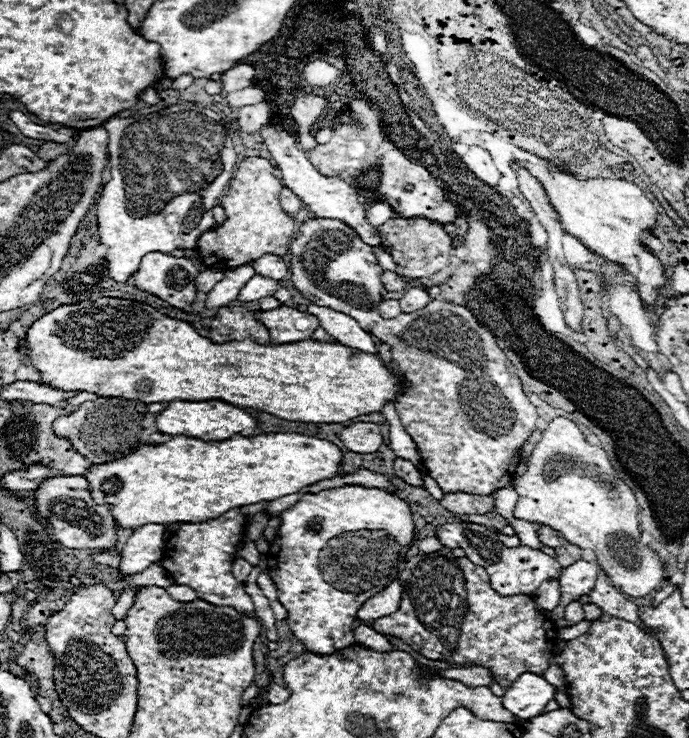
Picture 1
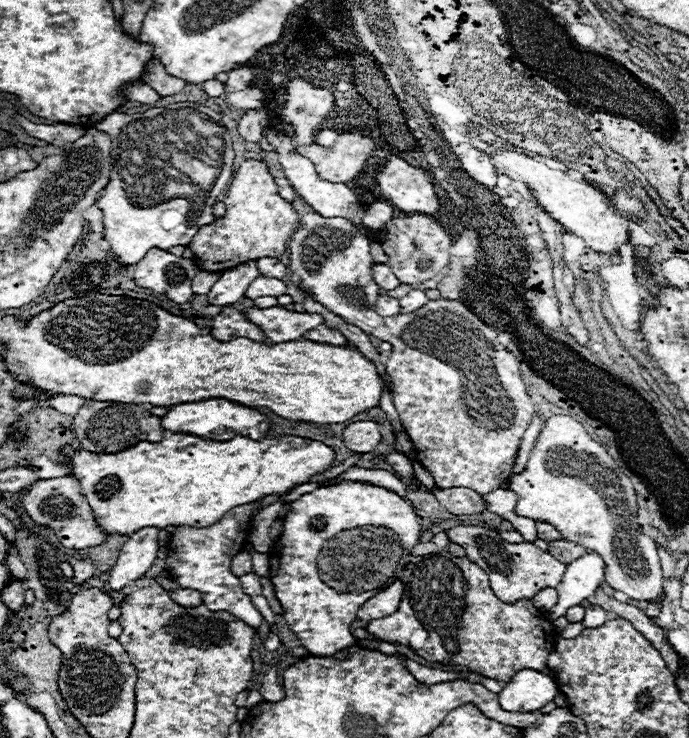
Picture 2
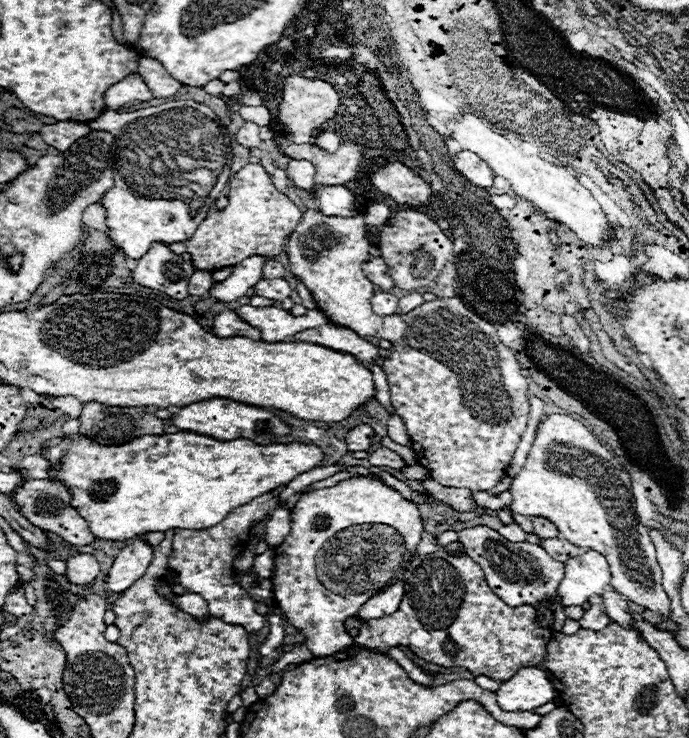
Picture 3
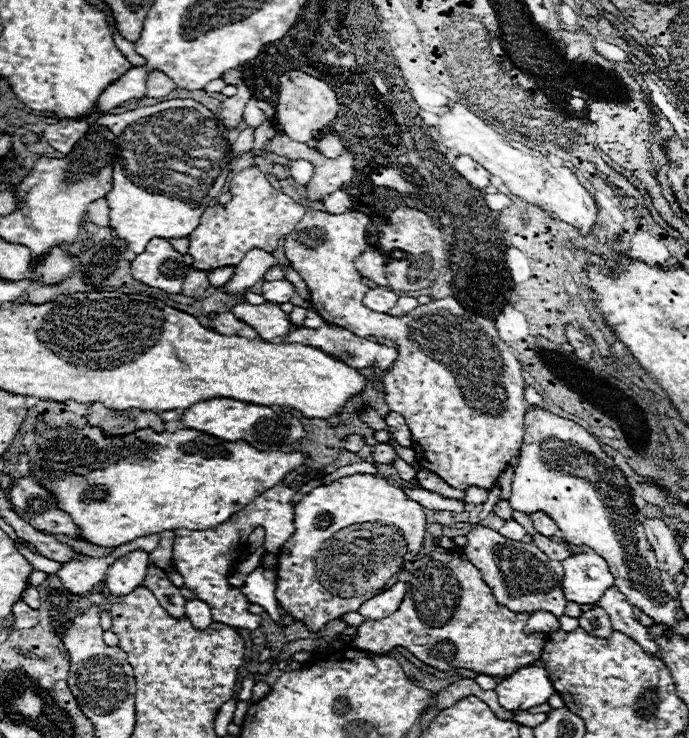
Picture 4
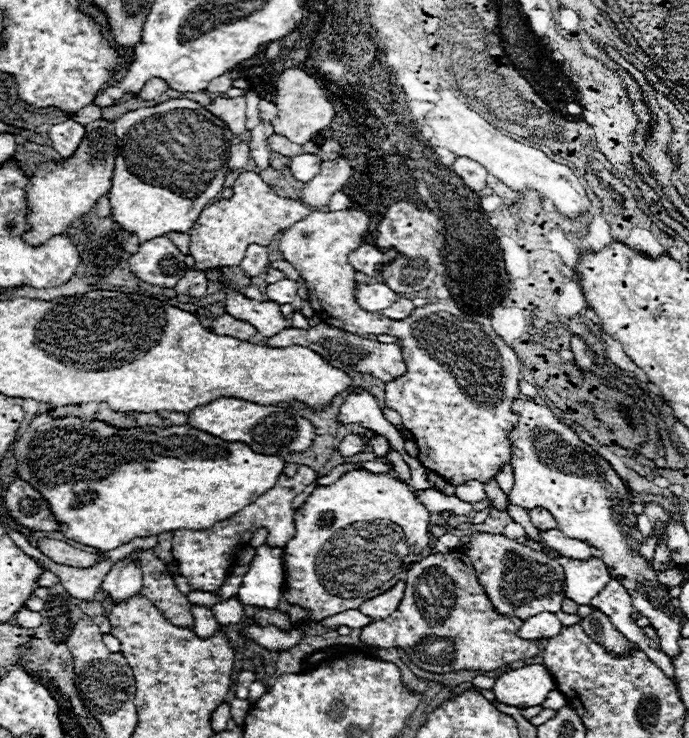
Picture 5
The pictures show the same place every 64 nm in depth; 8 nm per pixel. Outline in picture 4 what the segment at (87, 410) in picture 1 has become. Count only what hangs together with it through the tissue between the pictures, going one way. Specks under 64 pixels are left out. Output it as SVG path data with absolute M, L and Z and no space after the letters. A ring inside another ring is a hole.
M100 402L90 404L90 408L86 412L86 424L98 426L106 434L114 434L114 436L124 436L124 434L142 430L142 428L152 428L156 432L164 430L164 422L156 412L138 410L138 408L110 410L110 408L102 406Z

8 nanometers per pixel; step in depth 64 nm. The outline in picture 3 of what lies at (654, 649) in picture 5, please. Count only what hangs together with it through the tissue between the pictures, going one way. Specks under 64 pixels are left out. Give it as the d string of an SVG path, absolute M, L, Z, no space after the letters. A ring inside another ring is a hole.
M606 592L602 596L602 600L604 600L606 614L612 618L612 622L622 624L624 628L634 628L632 626L632 618L628 614L628 602L624 602L616 592Z

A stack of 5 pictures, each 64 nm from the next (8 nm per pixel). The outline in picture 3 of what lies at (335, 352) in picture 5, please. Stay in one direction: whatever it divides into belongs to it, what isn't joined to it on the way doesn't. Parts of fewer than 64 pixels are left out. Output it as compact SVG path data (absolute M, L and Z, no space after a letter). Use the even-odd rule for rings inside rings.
M324 324L312 330L304 330L298 336L294 336L296 342L312 342L312 344L320 344L320 346L328 346L332 350L338 352L348 352L352 356L358 356L360 362L368 364L370 360L374 360L380 354L386 354L384 358L388 358L388 350L380 352L380 348L372 346L370 342L366 342L364 338L360 338L358 334L354 334L352 330L344 328L344 326L336 326L336 324Z

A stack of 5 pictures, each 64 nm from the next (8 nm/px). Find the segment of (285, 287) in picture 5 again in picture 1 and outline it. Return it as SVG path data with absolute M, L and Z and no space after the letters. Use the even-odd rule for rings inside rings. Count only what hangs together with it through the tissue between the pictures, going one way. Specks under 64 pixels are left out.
M254 274L238 292L238 298L240 302L254 302L254 300L260 300L260 298L266 298L266 296L274 296L278 288L278 282L272 280L272 278L264 278L260 274Z

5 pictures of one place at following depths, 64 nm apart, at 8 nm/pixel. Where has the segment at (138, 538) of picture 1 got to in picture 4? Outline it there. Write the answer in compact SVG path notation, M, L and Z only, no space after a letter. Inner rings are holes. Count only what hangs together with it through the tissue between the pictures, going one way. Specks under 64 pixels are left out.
M132 550L124 556L120 556L106 572L106 588L112 596L126 596L134 588L138 588L146 578L148 568L148 552L144 550Z

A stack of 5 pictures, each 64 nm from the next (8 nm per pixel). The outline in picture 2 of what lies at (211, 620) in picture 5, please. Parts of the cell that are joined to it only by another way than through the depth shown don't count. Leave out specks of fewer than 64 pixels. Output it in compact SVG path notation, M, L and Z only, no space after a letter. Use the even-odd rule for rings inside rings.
M178 588L178 590L170 590L170 596L176 604L182 604L182 606L198 606L202 602L200 598L200 592L196 590L190 590L190 588Z

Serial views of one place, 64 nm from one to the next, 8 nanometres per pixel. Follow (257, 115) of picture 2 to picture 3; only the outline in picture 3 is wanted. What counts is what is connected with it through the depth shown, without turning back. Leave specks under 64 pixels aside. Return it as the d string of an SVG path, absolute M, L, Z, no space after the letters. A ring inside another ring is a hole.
M244 122L240 128L238 128L238 134L236 134L236 140L242 144L242 146L258 146L262 142L260 138L260 126L256 126L254 122Z

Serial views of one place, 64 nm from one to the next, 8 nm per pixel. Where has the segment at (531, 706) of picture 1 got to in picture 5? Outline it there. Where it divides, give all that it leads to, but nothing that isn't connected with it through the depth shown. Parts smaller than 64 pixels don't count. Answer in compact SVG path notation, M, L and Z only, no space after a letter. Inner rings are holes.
M528 664L500 674L492 690L496 698L508 706L530 708L542 704L556 686L542 664Z

